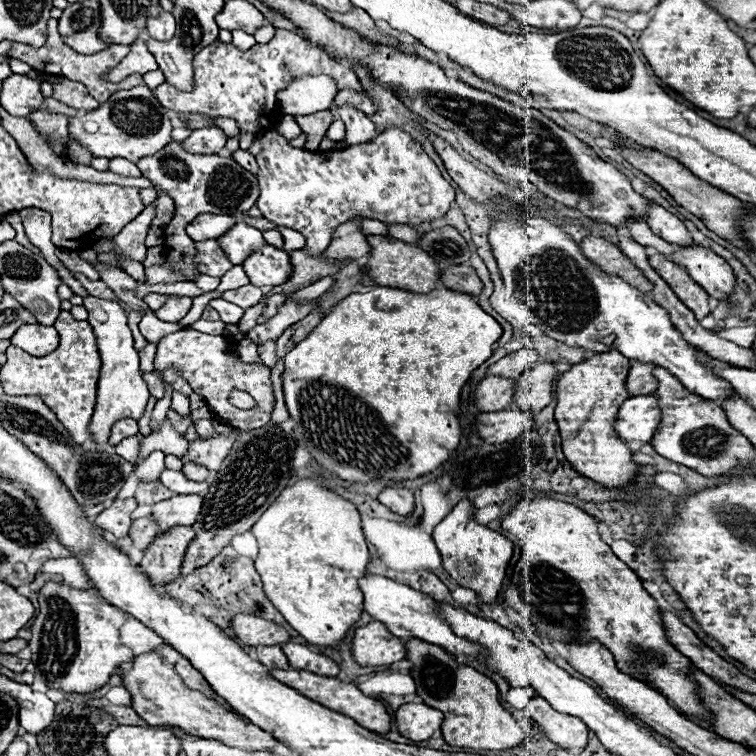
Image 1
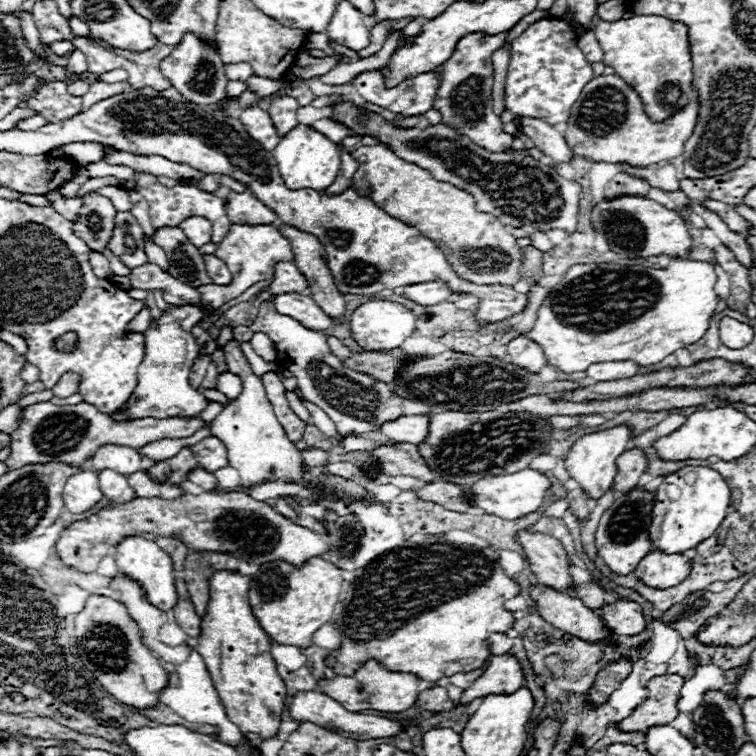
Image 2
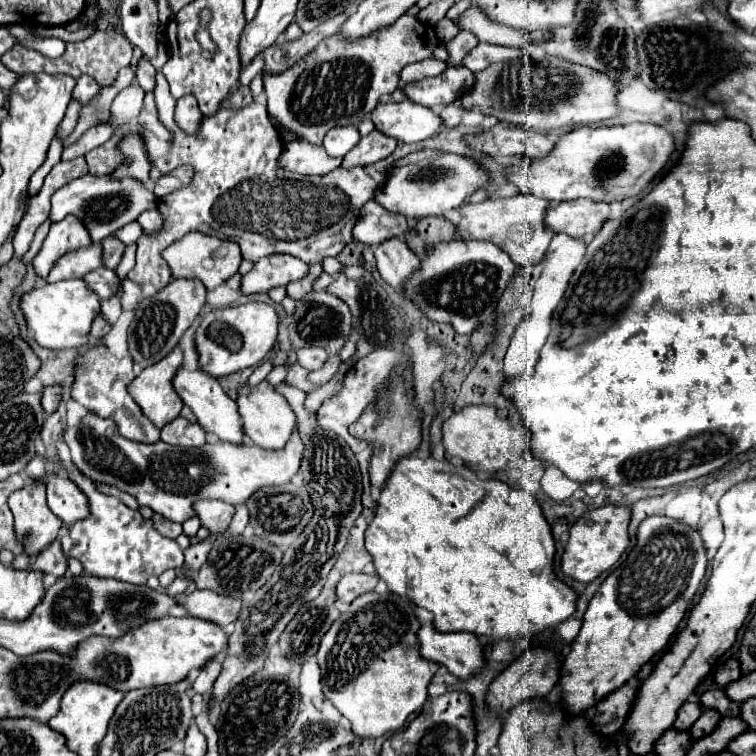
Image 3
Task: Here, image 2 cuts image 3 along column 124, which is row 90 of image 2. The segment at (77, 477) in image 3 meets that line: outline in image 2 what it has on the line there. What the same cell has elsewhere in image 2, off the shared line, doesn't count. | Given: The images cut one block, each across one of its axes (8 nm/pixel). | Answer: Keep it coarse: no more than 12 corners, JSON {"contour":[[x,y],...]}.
{"contour":[[544,18],[512,42],[504,106],[568,122],[592,78],[574,26]]}

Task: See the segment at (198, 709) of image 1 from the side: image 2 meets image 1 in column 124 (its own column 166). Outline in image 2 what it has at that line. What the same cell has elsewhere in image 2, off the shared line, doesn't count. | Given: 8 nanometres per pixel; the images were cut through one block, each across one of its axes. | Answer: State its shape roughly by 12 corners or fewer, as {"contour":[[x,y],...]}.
{"contour":[[90,596],[76,650],[122,704],[152,708],[170,674],[126,606]]}

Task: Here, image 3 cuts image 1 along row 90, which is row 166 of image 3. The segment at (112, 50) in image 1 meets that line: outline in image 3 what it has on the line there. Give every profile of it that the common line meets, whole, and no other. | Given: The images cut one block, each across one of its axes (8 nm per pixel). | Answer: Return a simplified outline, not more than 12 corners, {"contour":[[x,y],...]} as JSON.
{"contour":[[112,136],[86,154],[90,174],[108,176],[126,158]]}

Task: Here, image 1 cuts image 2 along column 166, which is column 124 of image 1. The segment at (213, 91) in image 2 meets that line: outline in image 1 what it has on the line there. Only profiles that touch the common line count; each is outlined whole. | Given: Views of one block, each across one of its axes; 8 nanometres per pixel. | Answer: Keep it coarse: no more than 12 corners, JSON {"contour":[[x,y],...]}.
{"contour":[[138,38],[118,66],[106,72],[108,82],[158,68],[146,42]]}

